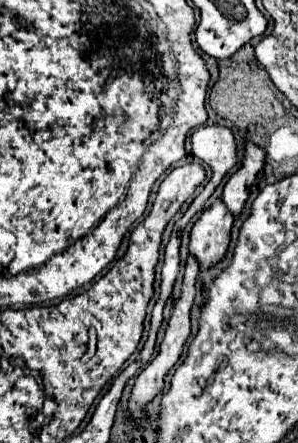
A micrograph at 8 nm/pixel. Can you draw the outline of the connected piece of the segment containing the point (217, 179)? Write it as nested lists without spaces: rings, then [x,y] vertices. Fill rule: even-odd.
[[[203,125],[203,127],[195,129],[195,133],[191,135],[191,153],[195,157],[199,157],[203,163],[207,163],[211,167],[213,175],[205,183],[203,191],[191,201],[191,205],[187,207],[183,217],[175,223],[175,227],[185,227],[189,223],[189,219],[203,209],[205,201],[211,197],[215,187],[221,183],[223,175],[235,165],[235,159],[237,159],[235,137],[233,137],[231,129],[227,129],[227,127]]]

